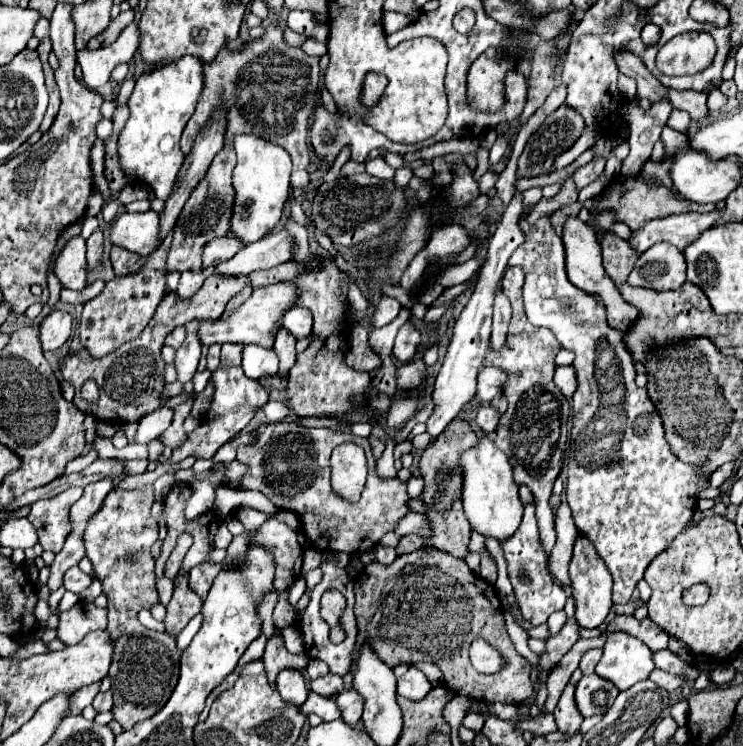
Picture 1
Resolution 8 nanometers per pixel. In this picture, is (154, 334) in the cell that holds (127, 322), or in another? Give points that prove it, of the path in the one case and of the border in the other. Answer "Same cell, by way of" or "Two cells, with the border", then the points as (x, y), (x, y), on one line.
Two cells, with the border (106, 356), (110, 352), (115, 352), (120, 346), (135, 340), (144, 332), (150, 320), (154, 317), (158, 304), (165, 296)

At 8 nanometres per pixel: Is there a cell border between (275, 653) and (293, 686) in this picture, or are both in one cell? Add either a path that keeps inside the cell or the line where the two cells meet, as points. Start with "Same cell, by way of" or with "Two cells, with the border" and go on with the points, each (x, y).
Two cells, with the border (275, 687), (276, 678), (282, 670), (294, 669), (304, 672)

